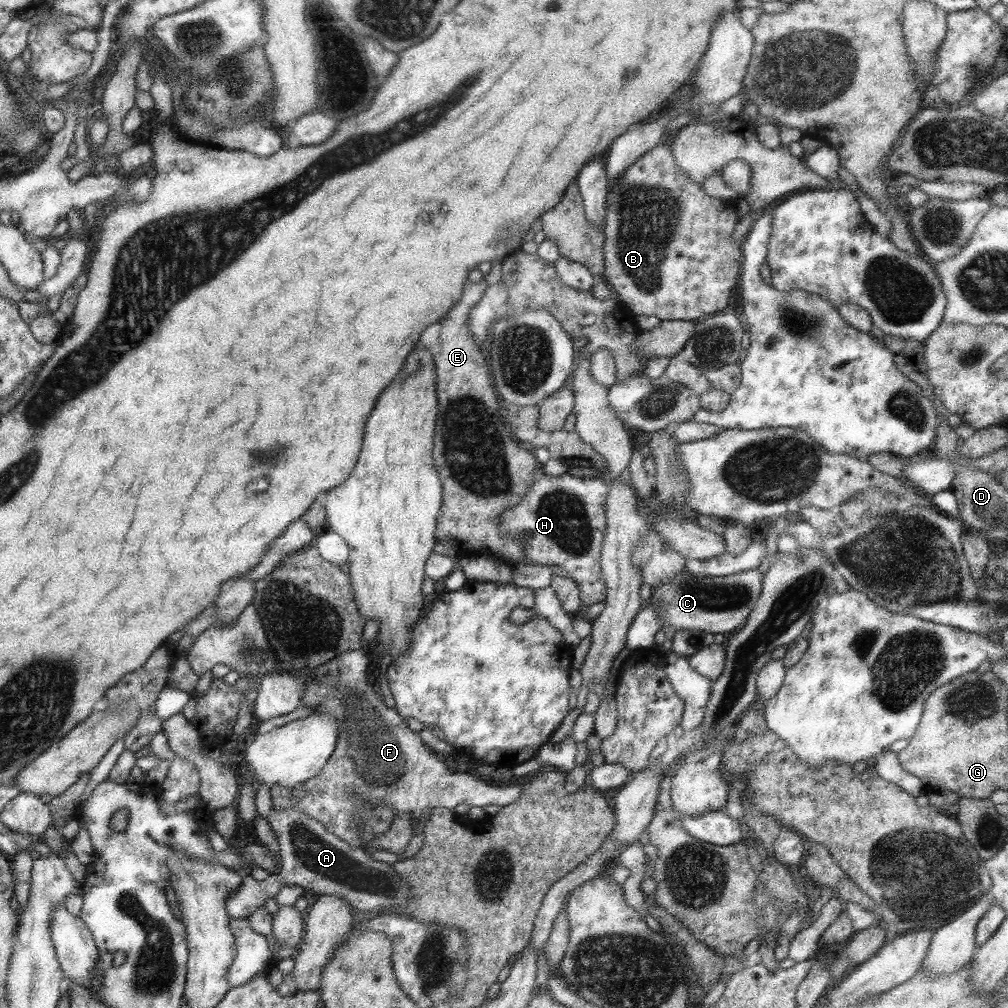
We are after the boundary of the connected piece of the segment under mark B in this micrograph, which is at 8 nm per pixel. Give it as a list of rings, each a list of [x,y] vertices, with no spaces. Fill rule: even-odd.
[[[656,145],[647,153],[642,154],[637,160],[633,161],[614,182],[609,182],[606,194],[605,217],[603,218],[604,227],[602,235],[602,259],[604,262],[603,272],[601,276],[607,285],[607,289],[613,291],[618,300],[625,304],[628,310],[634,316],[654,316],[660,321],[695,321],[705,316],[713,315],[721,312],[727,306],[729,300],[729,290],[735,287],[738,282],[740,273],[740,247],[737,246],[731,238],[733,230],[737,223],[735,211],[733,207],[734,199],[722,200],[707,196],[699,184],[691,182],[685,174],[683,174],[674,163],[673,157],[669,151],[669,146]]]

